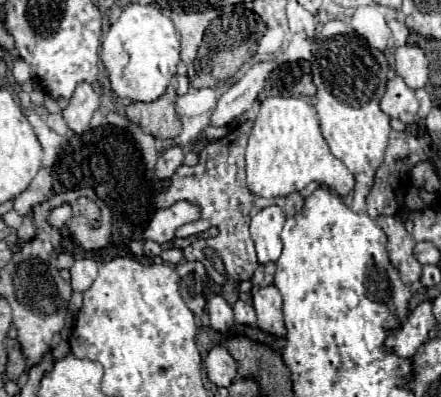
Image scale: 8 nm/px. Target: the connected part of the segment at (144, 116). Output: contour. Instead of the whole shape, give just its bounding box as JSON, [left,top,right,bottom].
[127,87,181,139]

